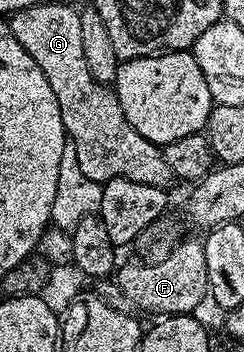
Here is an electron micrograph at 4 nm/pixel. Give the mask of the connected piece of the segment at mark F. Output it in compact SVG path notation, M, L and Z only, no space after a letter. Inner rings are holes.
M181 239L164 255L161 261L152 261L149 265L144 261L128 261L125 265L123 262L114 273L118 287L122 287L122 295L126 295L137 310L145 309L155 315L195 314L196 308L203 303L204 297L206 301L210 293L203 240Z

